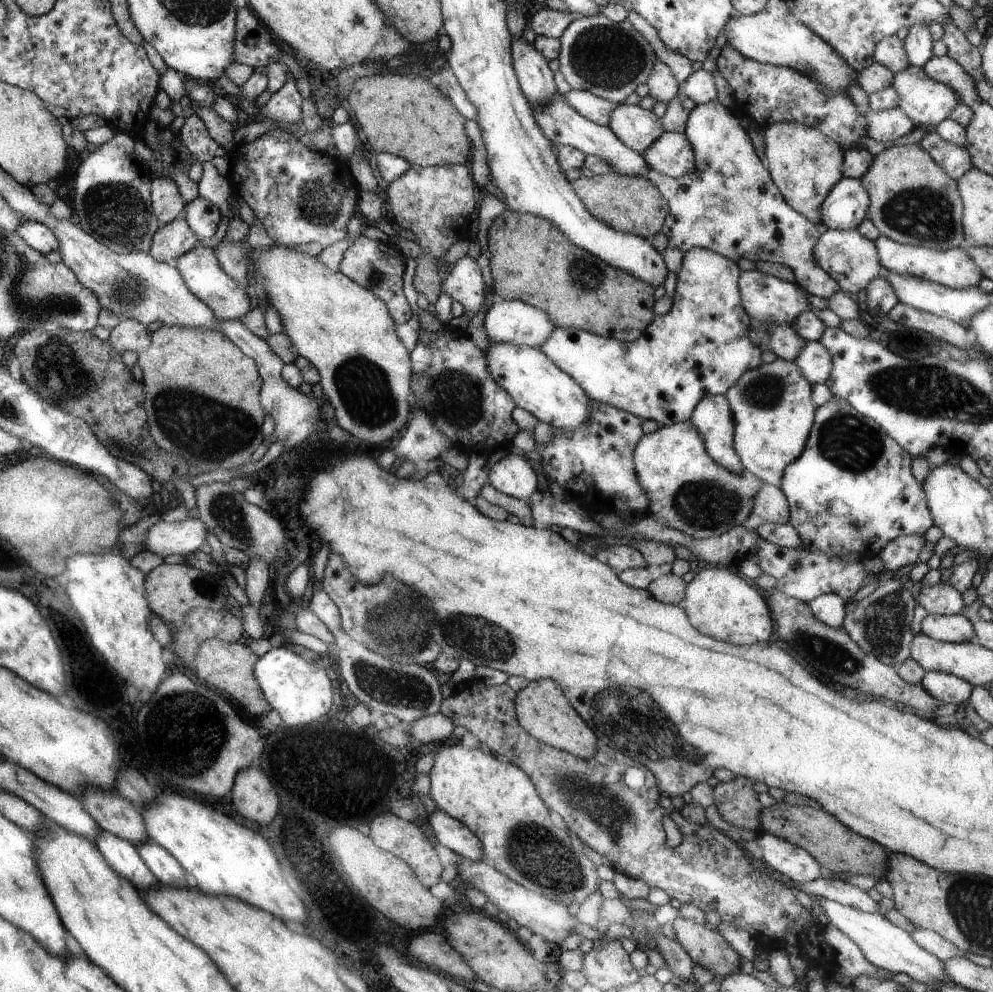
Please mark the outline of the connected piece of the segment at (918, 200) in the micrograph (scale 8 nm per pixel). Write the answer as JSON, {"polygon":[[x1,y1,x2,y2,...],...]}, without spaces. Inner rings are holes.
{"polygon":[[904,144,886,149,874,157,868,172,860,180,869,194,867,218,882,235,897,243,947,251,964,245,963,202,957,180,949,177,919,144]]}

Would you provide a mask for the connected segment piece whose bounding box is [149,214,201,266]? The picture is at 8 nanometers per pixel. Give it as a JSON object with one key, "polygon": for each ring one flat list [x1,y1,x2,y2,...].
{"polygon":[[182,214,156,231,149,252,157,261,176,266,177,261,200,242,200,236,192,230]]}

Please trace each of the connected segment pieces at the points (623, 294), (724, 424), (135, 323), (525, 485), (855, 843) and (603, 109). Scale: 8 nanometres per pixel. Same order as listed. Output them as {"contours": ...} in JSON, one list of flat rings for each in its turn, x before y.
{"contours":[[[510,210,496,216,489,228,487,252,492,275,491,290,495,298,504,301,518,298,526,304,538,306,544,312,548,312,548,316,557,327,575,328,608,336,610,339,616,338,620,342,632,342,641,334,645,334,645,328,656,315,652,310,656,302,655,287,637,279,632,273,624,272,574,246,560,228,547,218]],[[725,394,700,400,691,414,691,421,703,436,708,454,721,467,746,473,734,448,734,419]],[[122,319,113,328,108,342,121,354,126,351,143,351,153,343,153,336,148,326,136,319]],[[510,451,490,466,489,484,508,496,529,500,534,491,540,490,536,475,528,459,518,452]],[[779,801,773,806,763,809,759,814,762,832,770,833,776,838,791,842,803,848,828,868,830,872,850,875,872,875,885,878,887,858,890,852,873,840,868,840,853,830,846,828,833,814,822,808,790,805]],[[572,89,564,96,572,105,572,108,576,109,576,112,603,127,610,125,611,112,618,106,618,103,611,100,606,100,602,97,597,97,591,92,579,91,578,89]]]}

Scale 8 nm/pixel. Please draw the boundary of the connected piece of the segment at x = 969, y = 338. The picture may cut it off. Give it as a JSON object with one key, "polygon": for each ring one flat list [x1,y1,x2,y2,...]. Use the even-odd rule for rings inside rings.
{"polygon":[[898,302,887,315,902,326,928,332,958,348,974,348,977,345,977,336,972,329,964,328,944,317,912,308,907,304]]}

